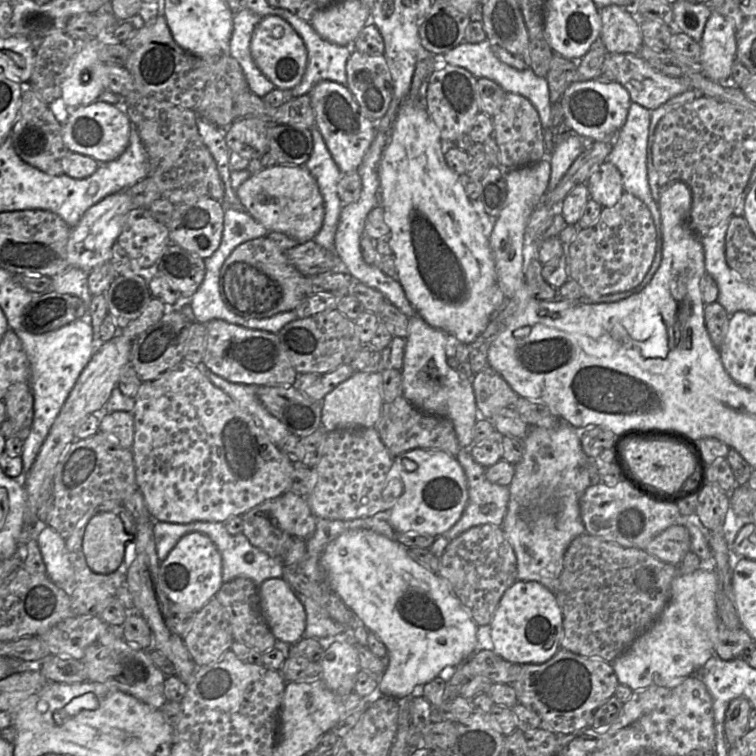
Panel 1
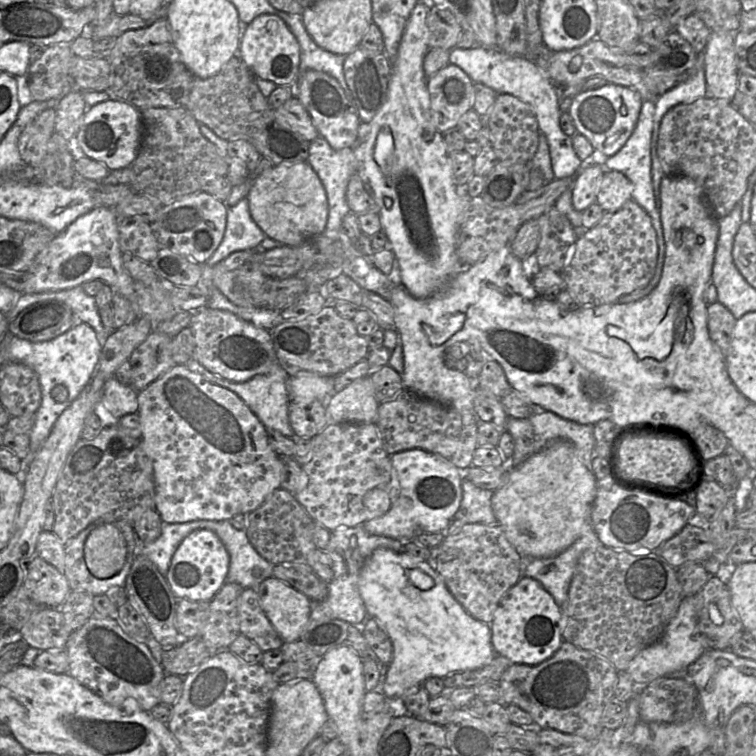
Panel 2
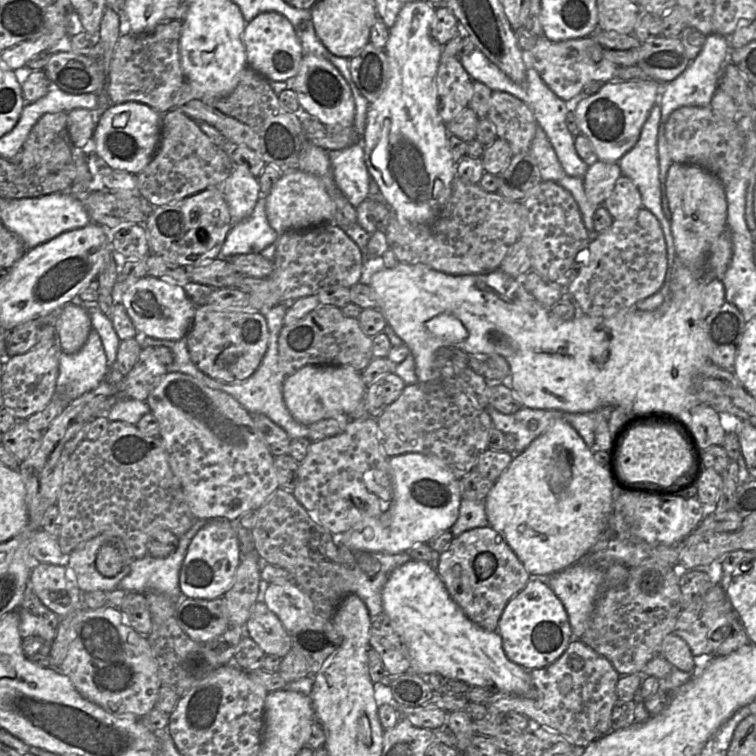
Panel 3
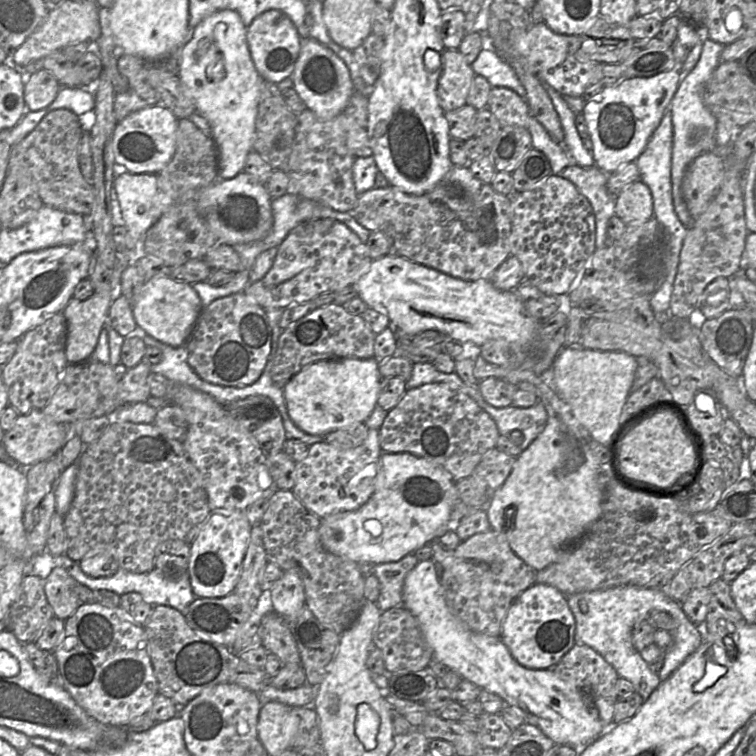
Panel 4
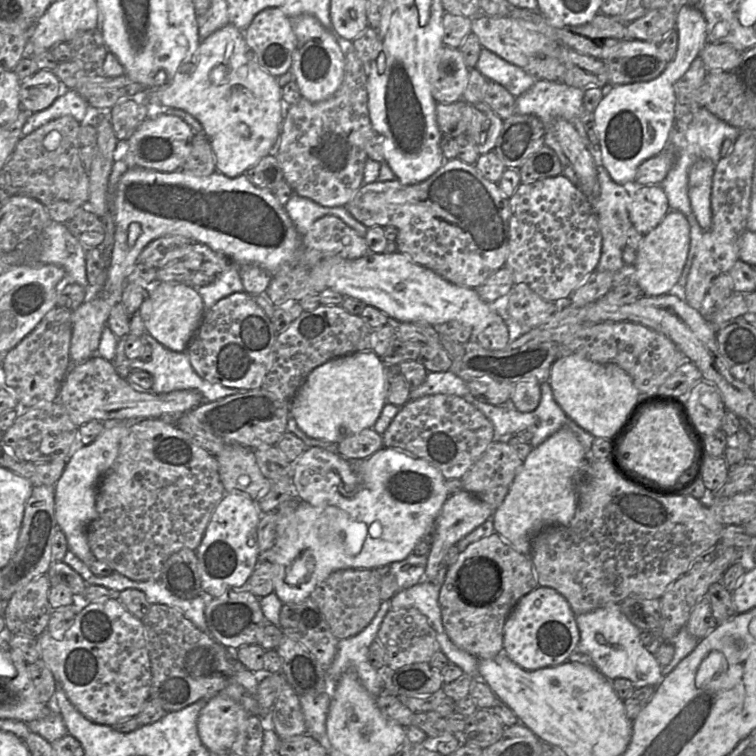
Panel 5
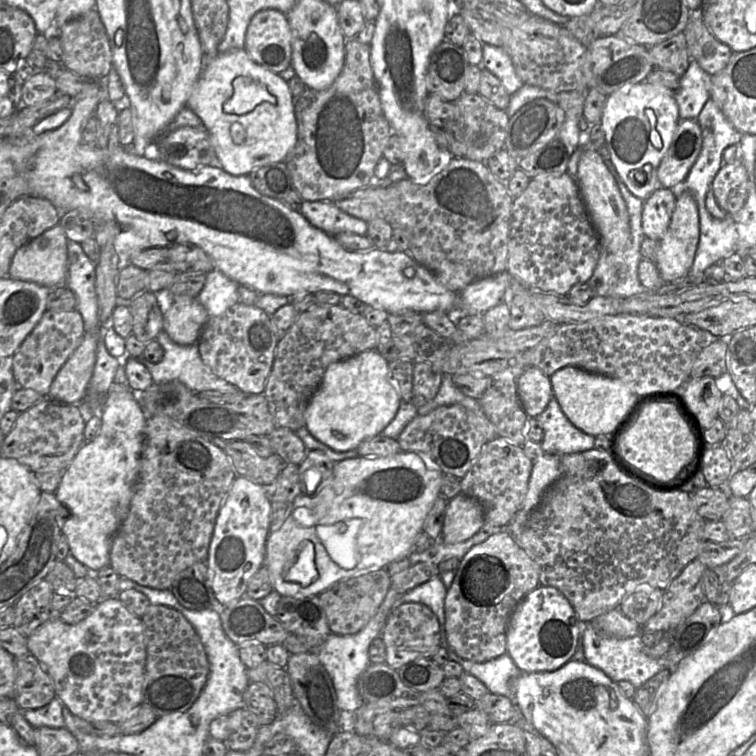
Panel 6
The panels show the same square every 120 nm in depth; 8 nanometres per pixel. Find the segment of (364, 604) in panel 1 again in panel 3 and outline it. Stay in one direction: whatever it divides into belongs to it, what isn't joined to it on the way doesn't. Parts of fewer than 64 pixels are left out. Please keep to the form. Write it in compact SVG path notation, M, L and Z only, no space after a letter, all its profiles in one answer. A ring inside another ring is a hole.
M411 559L394 569L382 589L382 604L393 629L408 646L412 672L419 675L439 673L444 678L463 681L470 687L478 686L522 696L534 689L530 671L507 658L498 632L487 631L471 621L450 597L439 575L428 562Z

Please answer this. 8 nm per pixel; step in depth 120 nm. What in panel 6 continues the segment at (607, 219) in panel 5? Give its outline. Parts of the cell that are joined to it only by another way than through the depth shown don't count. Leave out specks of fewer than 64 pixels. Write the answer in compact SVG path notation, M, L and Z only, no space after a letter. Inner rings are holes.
M606 161L605 166L615 178L621 195L626 203L630 217L631 237L624 250L622 252L618 252L617 254L609 253L605 248L602 248L600 244L598 262L591 278L587 282L589 283L594 296L628 298L647 291L647 288L645 288L640 282L638 273L639 262L643 258L640 252L641 244L646 238L642 227L644 201L629 191L611 161Z

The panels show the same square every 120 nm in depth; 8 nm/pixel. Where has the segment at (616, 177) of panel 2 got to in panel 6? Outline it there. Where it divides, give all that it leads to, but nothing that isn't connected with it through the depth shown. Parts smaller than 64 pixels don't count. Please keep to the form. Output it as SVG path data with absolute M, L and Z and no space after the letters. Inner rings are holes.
M661 187L644 201L642 227L646 237L660 241L665 235L676 206L672 189Z

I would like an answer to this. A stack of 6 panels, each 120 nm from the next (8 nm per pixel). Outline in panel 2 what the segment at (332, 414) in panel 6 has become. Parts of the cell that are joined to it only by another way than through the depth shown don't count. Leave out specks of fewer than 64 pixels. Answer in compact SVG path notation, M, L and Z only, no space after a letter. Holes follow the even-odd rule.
M300 371L287 381L289 401L310 404L315 400L327 401L334 393L334 377Z

